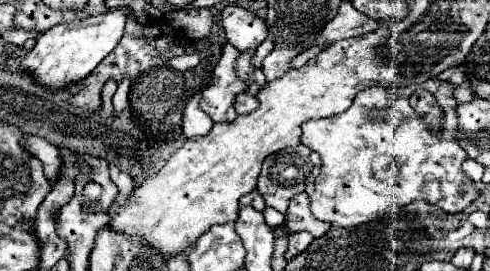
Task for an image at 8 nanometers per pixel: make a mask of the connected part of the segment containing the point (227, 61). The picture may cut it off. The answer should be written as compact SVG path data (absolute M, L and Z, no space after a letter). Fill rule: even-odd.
M226 44L218 66L214 68L214 80L202 90L200 108L214 120L214 122L232 122L238 112L234 108L234 96L246 92L248 84L236 76L234 64L238 60L238 52Z

